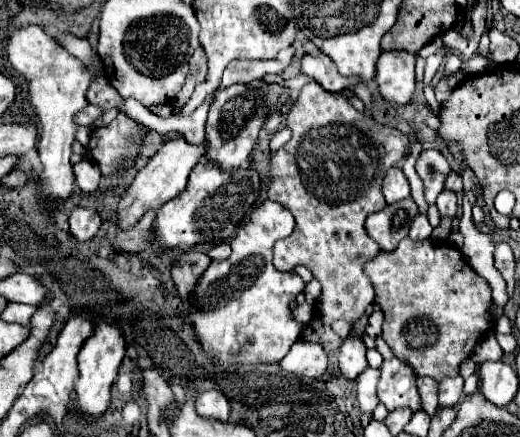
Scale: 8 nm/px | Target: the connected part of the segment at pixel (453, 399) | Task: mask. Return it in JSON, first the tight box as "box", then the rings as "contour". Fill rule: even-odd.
{"box":[439,377,463,407],"contour":[[[445,377],[439,383],[439,407],[453,407],[459,403],[463,393],[463,377]]]}

